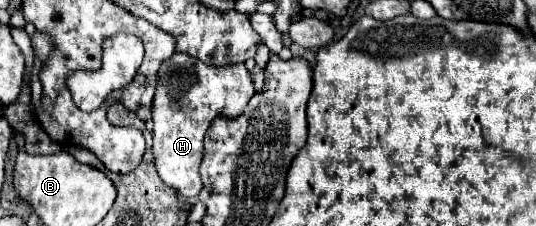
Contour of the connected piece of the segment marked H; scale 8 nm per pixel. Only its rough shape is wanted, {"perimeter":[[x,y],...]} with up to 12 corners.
{"perimeter":[[181,52],[157,72],[151,106],[161,180],[203,188],[203,136],[243,114],[245,64],[217,68]]}

